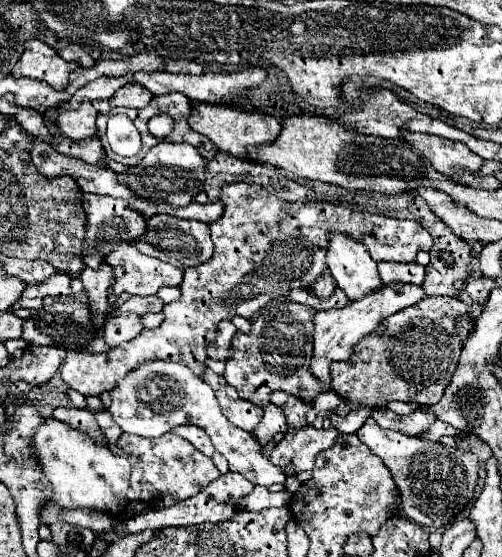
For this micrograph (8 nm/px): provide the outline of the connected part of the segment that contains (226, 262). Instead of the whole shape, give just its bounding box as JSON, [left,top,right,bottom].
[61,183,433,395]

